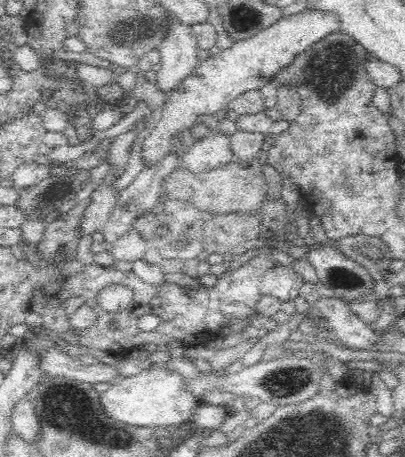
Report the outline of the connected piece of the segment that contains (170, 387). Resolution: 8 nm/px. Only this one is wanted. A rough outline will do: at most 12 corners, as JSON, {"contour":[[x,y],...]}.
{"contour":[[147,365],[101,386],[114,422],[166,432],[199,403],[182,376]]}

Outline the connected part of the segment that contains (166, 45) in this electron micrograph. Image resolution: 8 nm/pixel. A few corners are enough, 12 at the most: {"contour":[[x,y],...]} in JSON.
{"contour":[[173,17],[158,49],[160,93],[196,71],[199,48],[190,25]]}

